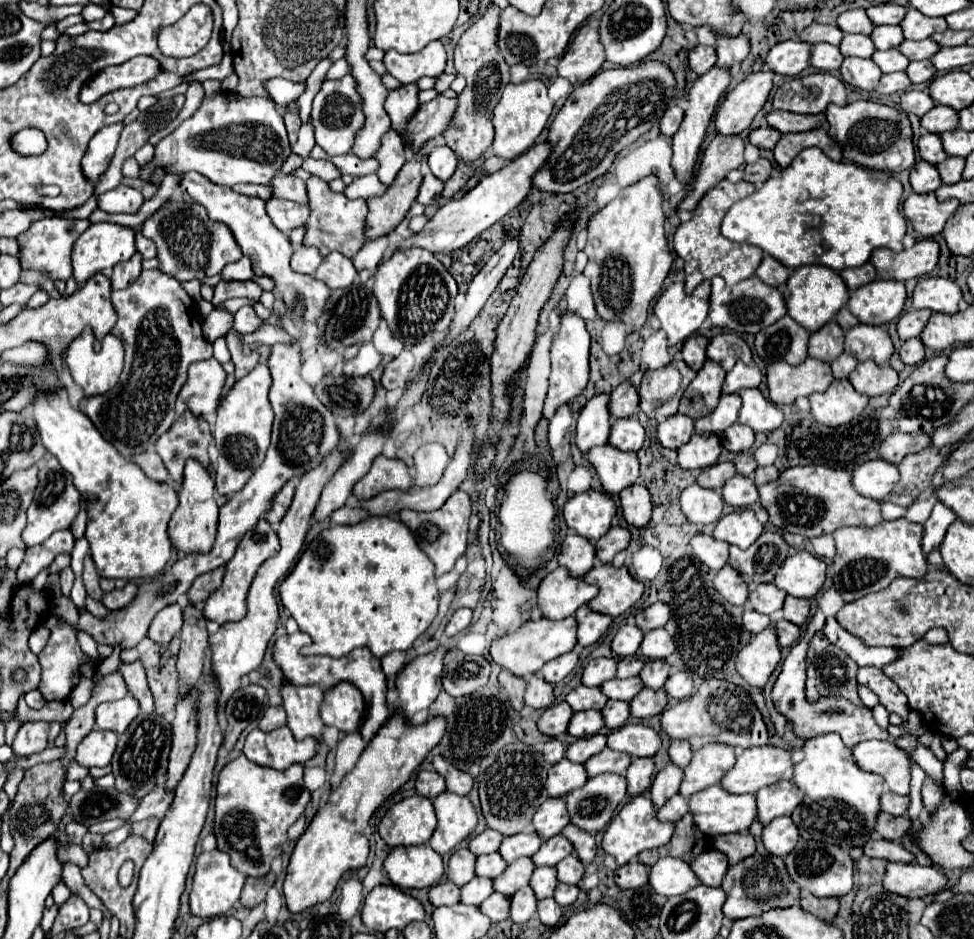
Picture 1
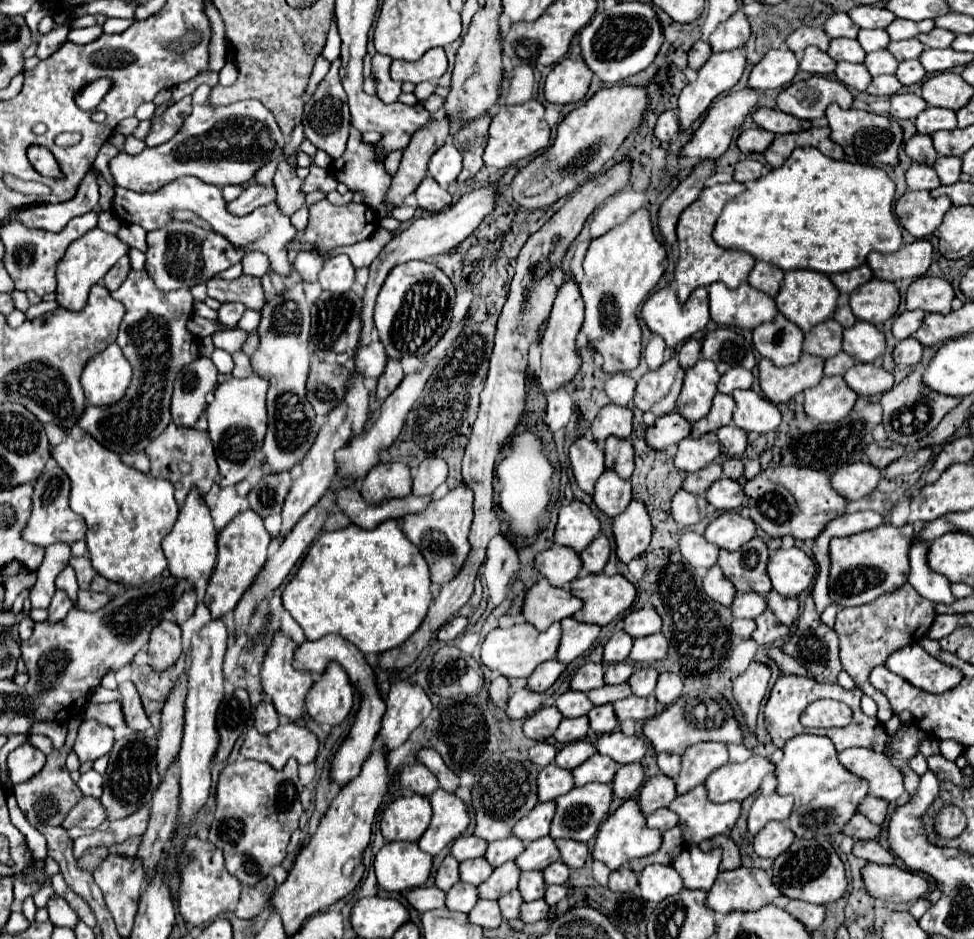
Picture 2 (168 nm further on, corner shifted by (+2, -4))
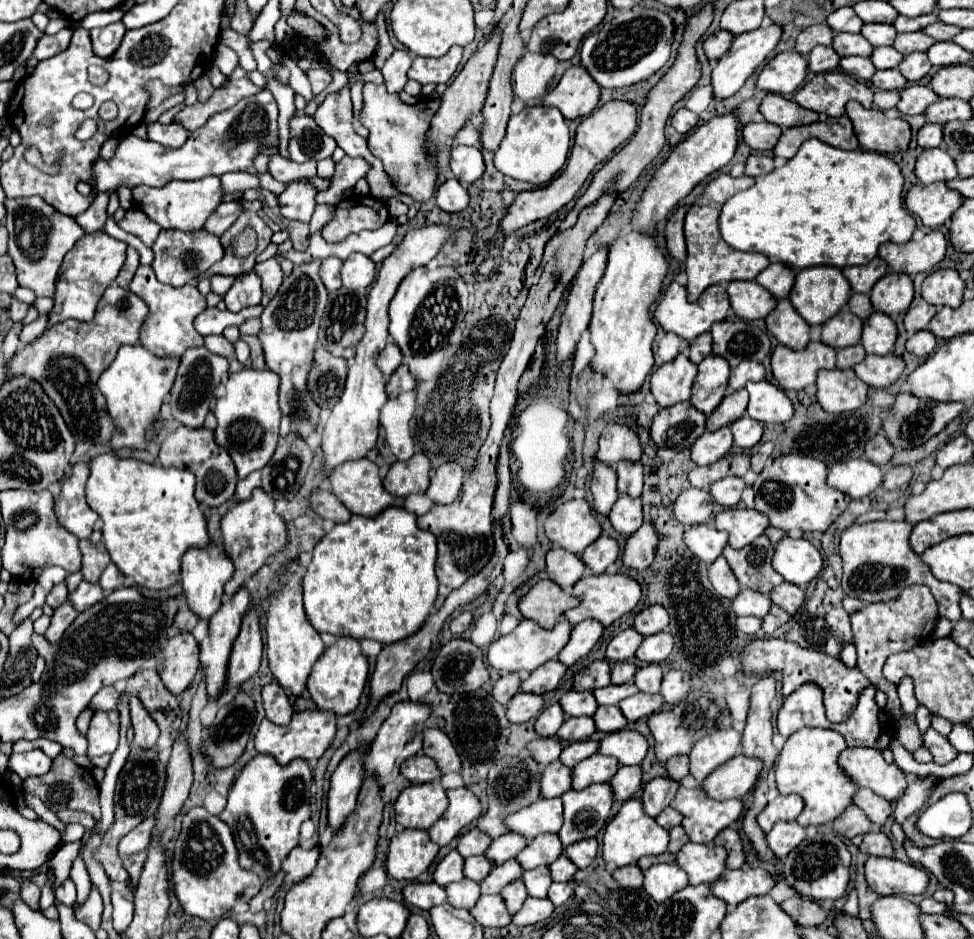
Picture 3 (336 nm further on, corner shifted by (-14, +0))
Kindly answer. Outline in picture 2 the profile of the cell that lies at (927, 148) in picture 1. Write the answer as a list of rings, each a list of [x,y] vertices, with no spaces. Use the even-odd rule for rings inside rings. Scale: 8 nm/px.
[[[914,135],[910,141],[906,141],[904,151],[912,161],[922,161],[926,165],[934,165],[934,161],[938,157],[930,135]]]

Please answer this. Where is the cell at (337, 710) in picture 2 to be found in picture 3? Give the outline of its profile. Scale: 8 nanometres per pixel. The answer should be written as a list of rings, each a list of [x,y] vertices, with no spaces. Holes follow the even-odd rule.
[[[340,637],[334,645],[326,647],[326,653],[322,653],[320,661],[316,661],[316,665],[312,667],[312,673],[308,677],[308,691],[318,709],[334,711],[336,715],[348,715],[358,707],[366,679],[368,659],[362,653],[360,643],[352,637]]]

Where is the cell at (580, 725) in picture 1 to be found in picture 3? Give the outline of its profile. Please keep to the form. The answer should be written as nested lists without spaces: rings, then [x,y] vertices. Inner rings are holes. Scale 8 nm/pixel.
[[[570,717],[564,721],[564,725],[558,729],[558,737],[562,741],[584,741],[596,731],[592,717]]]

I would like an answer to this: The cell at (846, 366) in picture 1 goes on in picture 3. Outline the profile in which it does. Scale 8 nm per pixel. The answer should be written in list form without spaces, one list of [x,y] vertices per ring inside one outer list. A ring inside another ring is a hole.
[[[858,343],[858,345],[852,345],[852,347],[838,349],[836,367],[838,367],[838,369],[850,369],[850,367],[854,367],[856,363],[860,363],[864,357],[866,357],[866,353],[864,353],[864,347],[862,347],[860,343]]]

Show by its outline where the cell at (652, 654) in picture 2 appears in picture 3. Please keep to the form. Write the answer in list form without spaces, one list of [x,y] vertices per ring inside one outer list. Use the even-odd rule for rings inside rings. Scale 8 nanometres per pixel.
[[[660,631],[656,635],[644,637],[642,645],[636,651],[636,659],[642,663],[662,663],[672,653],[674,639],[668,631]]]

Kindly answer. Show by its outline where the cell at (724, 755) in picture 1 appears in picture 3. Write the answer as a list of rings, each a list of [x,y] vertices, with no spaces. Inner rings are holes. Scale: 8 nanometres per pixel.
[[[732,727],[710,733],[704,739],[700,739],[688,755],[692,777],[704,781],[718,765],[726,763],[736,755],[738,745],[740,745],[740,733]]]

